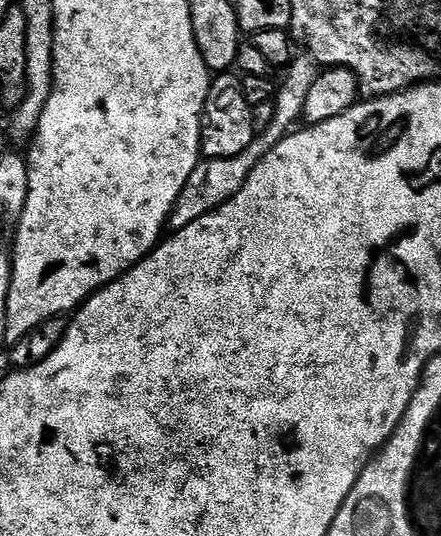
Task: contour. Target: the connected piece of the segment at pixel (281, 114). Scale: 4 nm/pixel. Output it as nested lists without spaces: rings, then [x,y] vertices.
[[[298,57],[291,62],[288,70],[285,72],[285,75],[287,75],[286,80],[282,83],[282,88],[279,91],[277,88],[276,91],[278,108],[274,111],[274,120],[263,131],[261,128],[260,133],[255,134],[252,145],[248,145],[248,149],[244,149],[244,153],[240,153],[236,157],[228,157],[227,159],[203,158],[198,162],[196,169],[192,169],[192,177],[188,177],[188,181],[184,185],[184,189],[180,193],[180,197],[170,214],[168,227],[171,232],[176,232],[188,225],[192,225],[192,221],[200,221],[200,217],[212,213],[217,207],[224,205],[232,197],[236,197],[236,193],[240,193],[240,189],[244,189],[244,181],[248,181],[252,169],[256,169],[259,161],[281,139],[285,139],[287,135],[291,134],[292,128],[295,126],[293,123],[299,122],[302,119],[304,100],[308,98],[308,93],[312,89],[312,81],[316,81],[319,73],[319,64],[309,57],[303,57],[303,59]]]

